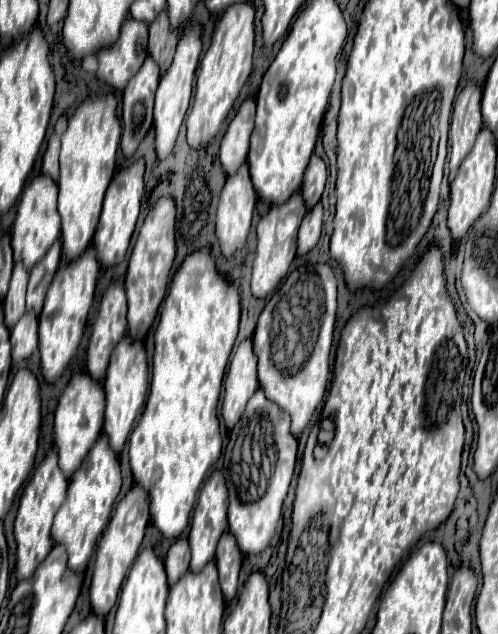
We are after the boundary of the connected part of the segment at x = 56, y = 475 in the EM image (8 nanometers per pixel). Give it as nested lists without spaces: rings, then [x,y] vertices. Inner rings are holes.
[[[53,450],[35,470],[31,476],[29,484],[25,486],[21,500],[19,500],[19,510],[15,518],[15,540],[17,543],[15,573],[17,580],[27,580],[35,574],[37,566],[47,558],[49,550],[53,548],[49,530],[53,524],[55,512],[61,508],[63,500],[67,494],[67,476],[63,470],[57,466],[57,452]]]

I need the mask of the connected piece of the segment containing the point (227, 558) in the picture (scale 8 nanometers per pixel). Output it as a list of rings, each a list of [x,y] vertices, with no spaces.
[[[225,532],[219,540],[217,546],[217,556],[215,556],[217,568],[219,568],[219,580],[221,580],[221,590],[227,602],[231,602],[237,596],[239,588],[239,570],[243,562],[243,554],[239,552],[235,536]]]

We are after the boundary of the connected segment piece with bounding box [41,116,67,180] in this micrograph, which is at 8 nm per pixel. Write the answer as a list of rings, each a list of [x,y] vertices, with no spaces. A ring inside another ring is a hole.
[[[61,116],[53,128],[53,134],[49,136],[47,150],[43,154],[43,166],[41,172],[53,180],[59,178],[59,148],[61,148],[61,136],[67,130],[67,118]]]

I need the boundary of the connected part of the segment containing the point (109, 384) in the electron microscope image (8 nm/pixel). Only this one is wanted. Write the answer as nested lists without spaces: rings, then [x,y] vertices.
[[[125,336],[113,350],[111,354],[111,362],[107,368],[107,376],[105,376],[105,394],[107,394],[107,410],[105,410],[105,428],[103,432],[109,438],[111,450],[113,452],[121,452],[131,430],[133,430],[133,422],[141,410],[141,406],[145,404],[149,392],[149,370],[147,370],[147,356],[145,356],[145,348],[141,342],[131,340],[129,336]]]

